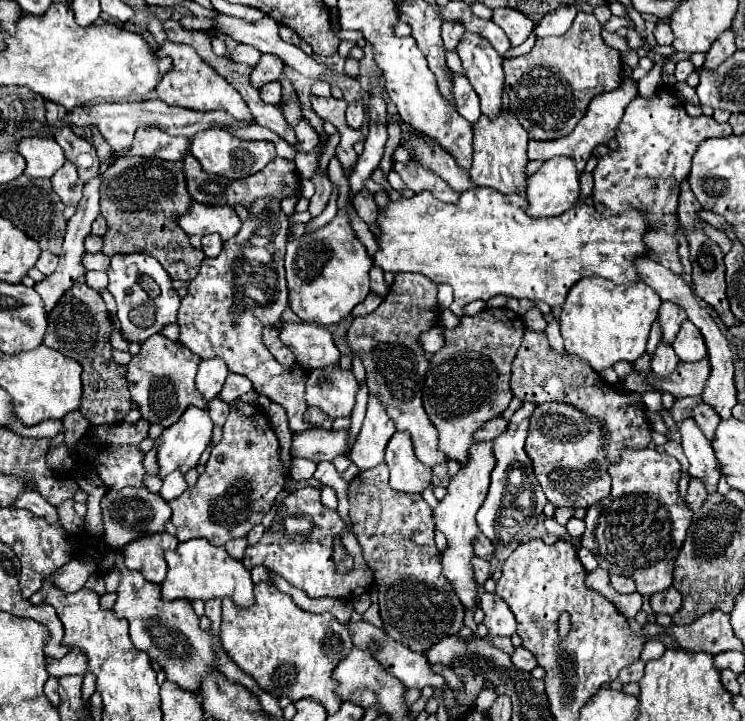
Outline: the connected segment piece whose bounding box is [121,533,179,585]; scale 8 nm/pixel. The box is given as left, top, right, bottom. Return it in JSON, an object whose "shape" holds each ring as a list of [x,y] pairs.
{"shape":[[[161,533],[161,535],[145,535],[129,545],[123,547],[123,557],[125,557],[125,565],[129,569],[141,571],[143,577],[147,581],[153,581],[157,585],[161,585],[165,581],[165,573],[167,573],[167,563],[163,553],[167,549],[177,549],[179,541],[177,537],[169,535],[169,533]]]}

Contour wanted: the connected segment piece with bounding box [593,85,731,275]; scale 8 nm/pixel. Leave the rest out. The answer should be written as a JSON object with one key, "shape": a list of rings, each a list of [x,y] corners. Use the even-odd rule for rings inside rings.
{"shape":[[[661,85],[651,99],[639,95],[629,103],[619,123],[619,149],[611,151],[607,145],[593,149],[593,157],[597,157],[597,167],[593,171],[597,211],[609,217],[609,211],[617,211],[617,207],[631,207],[645,211],[645,215],[657,215],[661,227],[655,227],[645,235],[645,247],[653,251],[657,263],[669,267],[675,275],[683,275],[683,265],[677,253],[679,241],[675,237],[679,227],[677,203],[681,181],[689,175],[691,157],[697,145],[711,137],[727,137],[729,133],[729,123],[717,123],[713,117],[689,117],[681,99],[669,85]]]}

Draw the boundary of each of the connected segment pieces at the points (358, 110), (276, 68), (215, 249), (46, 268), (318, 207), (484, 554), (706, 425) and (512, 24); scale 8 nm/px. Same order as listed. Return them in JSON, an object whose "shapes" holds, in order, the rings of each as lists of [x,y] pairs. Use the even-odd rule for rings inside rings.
{"shapes":[[[[351,103],[347,107],[347,125],[351,129],[359,129],[365,121],[365,105],[363,103]]],[[[261,55],[259,63],[253,67],[253,73],[249,77],[251,87],[261,89],[265,83],[277,81],[283,73],[283,61],[277,59],[275,55]]],[[[217,233],[203,237],[203,253],[207,257],[217,257],[219,251],[221,251],[221,247],[223,247],[223,243],[221,243],[221,237]]],[[[43,251],[35,267],[37,267],[43,275],[51,275],[51,273],[55,271],[55,267],[57,267],[57,255],[53,255],[53,253],[49,253],[49,251]]],[[[317,167],[317,171],[315,171],[315,175],[311,177],[311,181],[313,181],[313,185],[315,185],[315,195],[311,197],[309,213],[311,213],[313,217],[317,217],[317,215],[323,213],[325,205],[329,203],[329,197],[331,197],[331,193],[333,193],[333,185],[331,185],[331,181],[327,179],[327,175],[325,175],[319,167]]],[[[479,535],[475,541],[473,541],[473,551],[477,557],[481,559],[491,559],[493,557],[493,543],[485,537],[485,535]]],[[[699,403],[693,407],[691,411],[691,417],[697,421],[697,427],[705,433],[707,439],[713,439],[713,431],[717,429],[721,417],[713,411],[713,407],[707,407],[707,403]]],[[[511,7],[493,9],[493,21],[505,31],[505,35],[509,37],[513,47],[521,45],[529,37],[529,33],[533,31],[533,25],[535,25],[529,17],[521,15],[521,11],[513,11]]]]}

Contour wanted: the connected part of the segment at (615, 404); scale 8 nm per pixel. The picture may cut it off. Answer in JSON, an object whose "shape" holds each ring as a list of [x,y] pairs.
{"shape":[[[525,331],[519,353],[513,361],[511,375],[511,391],[519,401],[529,403],[571,403],[579,407],[585,415],[597,417],[605,423],[607,439],[605,451],[611,463],[617,463],[623,449],[645,449],[651,441],[651,423],[645,415],[645,403],[639,393],[621,393],[607,381],[601,383],[597,371],[589,367],[589,363],[581,363],[573,359],[569,353],[561,355],[549,347],[549,339],[545,333]]]}

